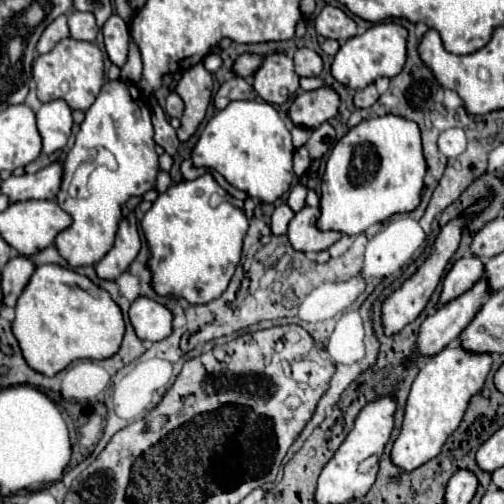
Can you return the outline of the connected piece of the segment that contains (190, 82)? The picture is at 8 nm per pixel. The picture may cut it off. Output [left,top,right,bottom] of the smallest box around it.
[176,63,213,141]

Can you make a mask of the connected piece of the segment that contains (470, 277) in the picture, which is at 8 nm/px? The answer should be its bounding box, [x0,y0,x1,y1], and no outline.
[440,255,484,303]

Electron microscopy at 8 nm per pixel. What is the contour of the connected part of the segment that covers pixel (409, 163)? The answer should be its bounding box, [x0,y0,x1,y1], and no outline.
[318,113,426,235]

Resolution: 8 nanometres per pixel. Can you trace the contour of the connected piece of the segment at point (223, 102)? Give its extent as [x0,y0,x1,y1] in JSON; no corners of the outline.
[214,77,256,109]

